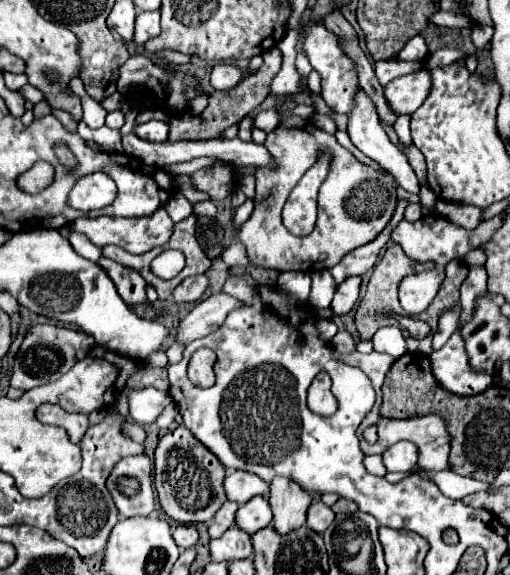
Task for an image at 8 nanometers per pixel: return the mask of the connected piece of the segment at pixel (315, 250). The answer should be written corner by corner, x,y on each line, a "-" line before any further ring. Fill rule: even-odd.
283,99
277,107
281,115
281,125
275,127
265,141
265,147
273,155
277,169
257,169
257,195
255,209
247,223
241,227
241,241
247,247
247,255
253,263
265,269
277,271
319,271
329,269
341,261
349,251
373,241
389,223
397,195
393,189
391,175
385,177
375,169
359,163
347,149
343,149
337,139
321,129
317,129
311,119
301,119
293,113
297,103
293,99
-
321,153
331,153
333,161
327,179
319,191
319,215
313,233
307,237
291,235
281,221
283,205
299,183
303,173
319,159

